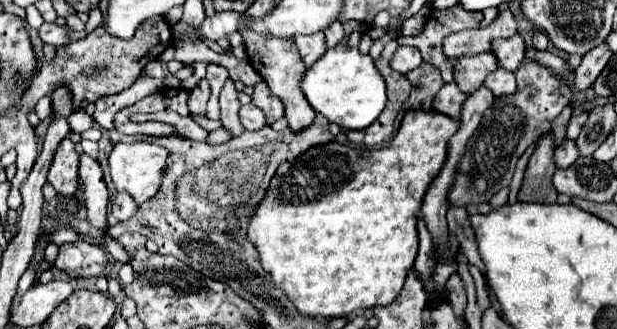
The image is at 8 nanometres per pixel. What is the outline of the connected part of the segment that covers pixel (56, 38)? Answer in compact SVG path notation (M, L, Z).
M44 22L40 26L40 38L42 38L42 42L44 44L52 44L54 48L70 44L70 32L72 32L72 28L68 24L60 26L56 22Z

